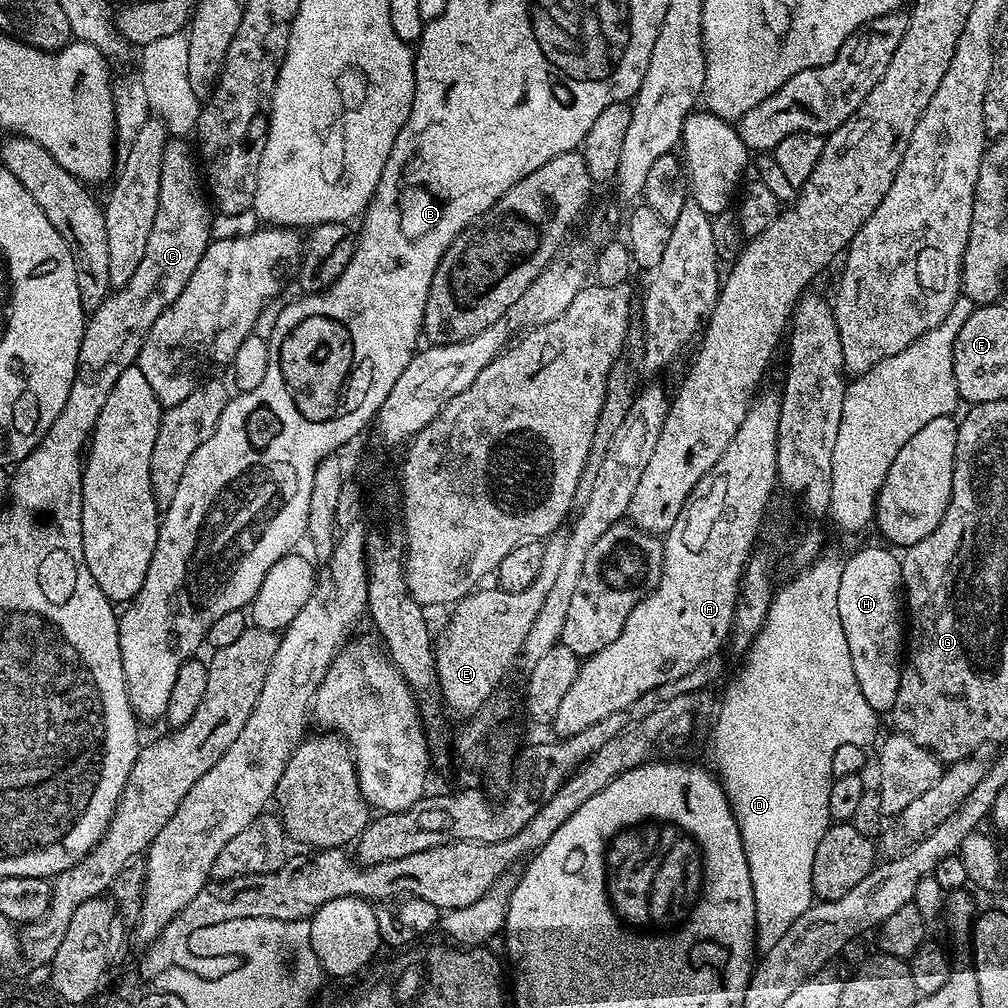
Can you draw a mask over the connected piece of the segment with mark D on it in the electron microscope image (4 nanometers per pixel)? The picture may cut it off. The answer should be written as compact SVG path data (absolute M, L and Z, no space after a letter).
M823 553L811 564L803 567L796 578L784 585L773 595L764 625L758 635L752 640L746 653L744 665L740 673L732 680L724 701L720 704L720 713L716 716L716 725L712 728L712 760L716 763L715 775L724 788L726 798L732 807L734 818L738 822L738 830L742 834L742 846L746 850L746 866L750 868L750 882L754 888L754 922L756 923L756 952L763 954L770 951L786 930L806 914L806 910L814 903L812 890L812 871L814 870L814 850L818 850L818 842L830 827L830 786L834 779L832 774L832 759L838 746L869 747L868 743L876 736L880 728L881 717L862 698L862 690L858 690L858 678L854 678L854 662L850 662L850 646L846 646L846 630L842 630L842 618L838 618L838 589L841 582L843 561L834 554Z

